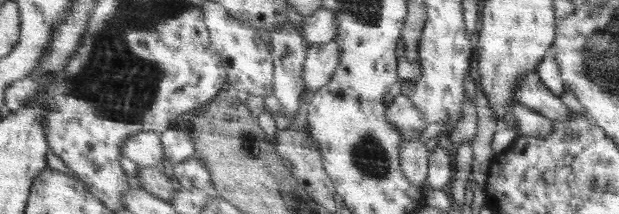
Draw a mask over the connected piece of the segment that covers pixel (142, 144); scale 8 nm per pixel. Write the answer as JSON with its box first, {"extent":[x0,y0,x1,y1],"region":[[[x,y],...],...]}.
{"extent":[124,132,168,168],"region":[[[142,132],[134,138],[128,138],[126,148],[124,148],[124,157],[134,161],[139,166],[162,168],[164,160],[168,160],[162,133]]]}

